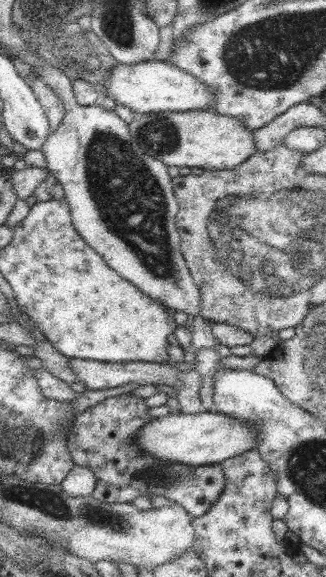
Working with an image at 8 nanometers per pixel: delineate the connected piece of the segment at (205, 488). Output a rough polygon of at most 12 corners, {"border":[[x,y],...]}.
{"border":[[109,397],[77,415],[73,462],[91,495],[129,506],[151,492],[193,518],[219,501],[220,464],[143,454],[143,397]]}

